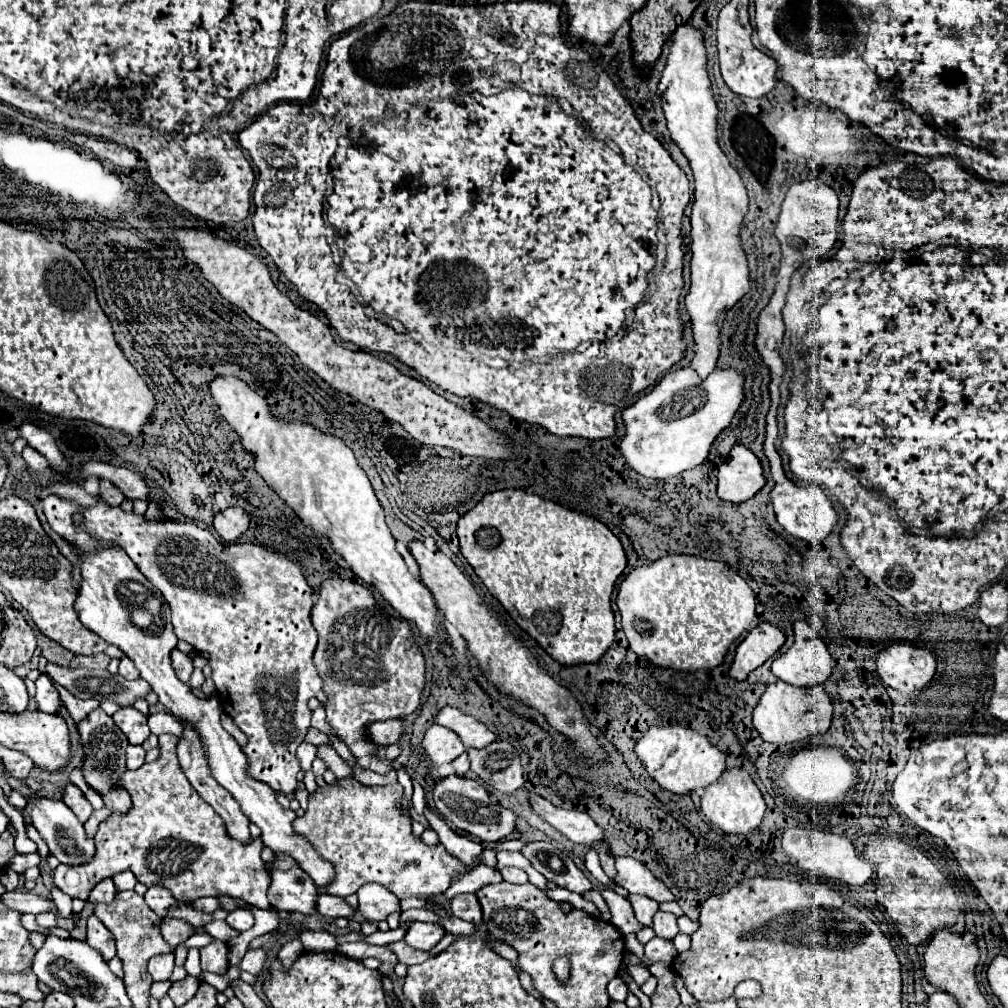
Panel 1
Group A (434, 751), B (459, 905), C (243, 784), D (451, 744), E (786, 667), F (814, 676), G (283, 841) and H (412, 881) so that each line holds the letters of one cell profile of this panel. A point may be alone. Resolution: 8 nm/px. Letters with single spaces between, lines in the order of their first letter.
A D
B
C G
E F
H

